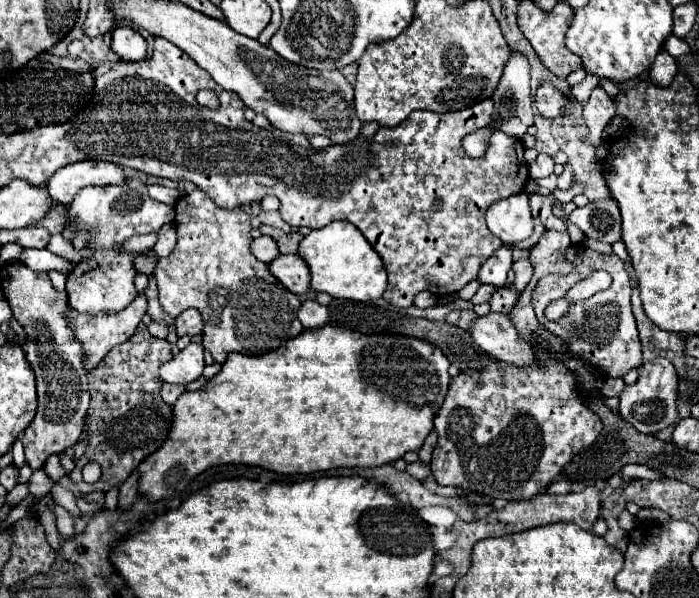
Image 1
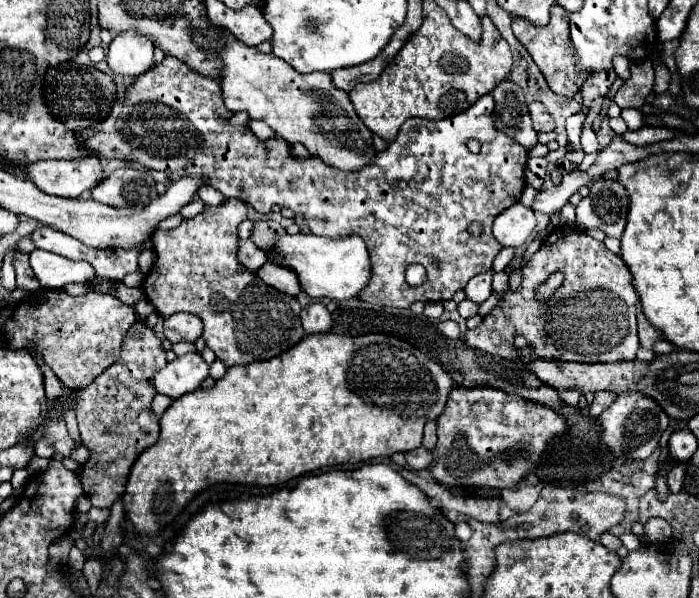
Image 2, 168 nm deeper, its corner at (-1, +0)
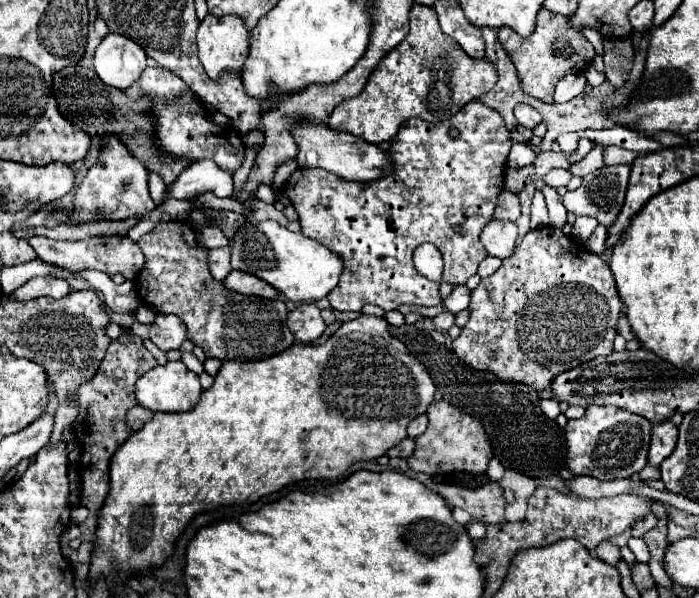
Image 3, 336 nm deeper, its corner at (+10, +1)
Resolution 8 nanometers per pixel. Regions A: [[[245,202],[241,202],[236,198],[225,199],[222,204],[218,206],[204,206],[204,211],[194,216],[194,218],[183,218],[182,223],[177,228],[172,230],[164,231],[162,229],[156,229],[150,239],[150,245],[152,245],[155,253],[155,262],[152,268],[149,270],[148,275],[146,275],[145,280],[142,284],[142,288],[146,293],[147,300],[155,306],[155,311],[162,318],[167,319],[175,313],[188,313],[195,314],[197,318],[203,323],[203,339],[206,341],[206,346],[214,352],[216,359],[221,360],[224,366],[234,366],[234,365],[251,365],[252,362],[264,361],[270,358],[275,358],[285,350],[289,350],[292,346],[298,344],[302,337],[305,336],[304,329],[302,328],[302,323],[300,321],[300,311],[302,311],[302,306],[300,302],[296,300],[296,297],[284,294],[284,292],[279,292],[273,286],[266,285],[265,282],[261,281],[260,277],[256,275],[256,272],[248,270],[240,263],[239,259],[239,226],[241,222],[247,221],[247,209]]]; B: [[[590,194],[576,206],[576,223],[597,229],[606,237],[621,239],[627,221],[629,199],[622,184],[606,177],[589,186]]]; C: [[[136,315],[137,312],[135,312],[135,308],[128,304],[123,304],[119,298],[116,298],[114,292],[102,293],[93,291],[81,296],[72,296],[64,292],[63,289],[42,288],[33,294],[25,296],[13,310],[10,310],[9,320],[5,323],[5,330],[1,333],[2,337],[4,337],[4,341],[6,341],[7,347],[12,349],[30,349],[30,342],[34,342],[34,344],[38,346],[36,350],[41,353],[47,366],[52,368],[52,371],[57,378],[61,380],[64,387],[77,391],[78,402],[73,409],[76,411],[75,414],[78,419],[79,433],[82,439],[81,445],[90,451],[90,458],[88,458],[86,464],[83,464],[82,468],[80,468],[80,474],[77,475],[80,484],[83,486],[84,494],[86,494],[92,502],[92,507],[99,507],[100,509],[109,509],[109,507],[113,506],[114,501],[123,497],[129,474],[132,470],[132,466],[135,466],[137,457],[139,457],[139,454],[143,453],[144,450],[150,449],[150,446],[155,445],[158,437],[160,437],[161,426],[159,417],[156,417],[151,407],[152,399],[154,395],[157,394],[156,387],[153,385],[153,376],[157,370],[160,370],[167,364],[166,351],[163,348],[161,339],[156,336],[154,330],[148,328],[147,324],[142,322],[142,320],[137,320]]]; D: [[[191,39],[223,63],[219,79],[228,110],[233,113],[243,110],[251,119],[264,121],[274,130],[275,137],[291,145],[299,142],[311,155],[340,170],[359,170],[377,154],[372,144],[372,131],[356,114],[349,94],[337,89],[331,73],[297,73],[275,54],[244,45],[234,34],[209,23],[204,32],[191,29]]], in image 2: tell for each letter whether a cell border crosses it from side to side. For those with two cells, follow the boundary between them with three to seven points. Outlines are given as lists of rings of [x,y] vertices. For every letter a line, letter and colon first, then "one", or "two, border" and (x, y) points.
A: one
B: one
C: two, border (137, 320), (123, 335), (119, 354), (113, 364), (98, 374), (83, 388), (76, 390)
D: one

